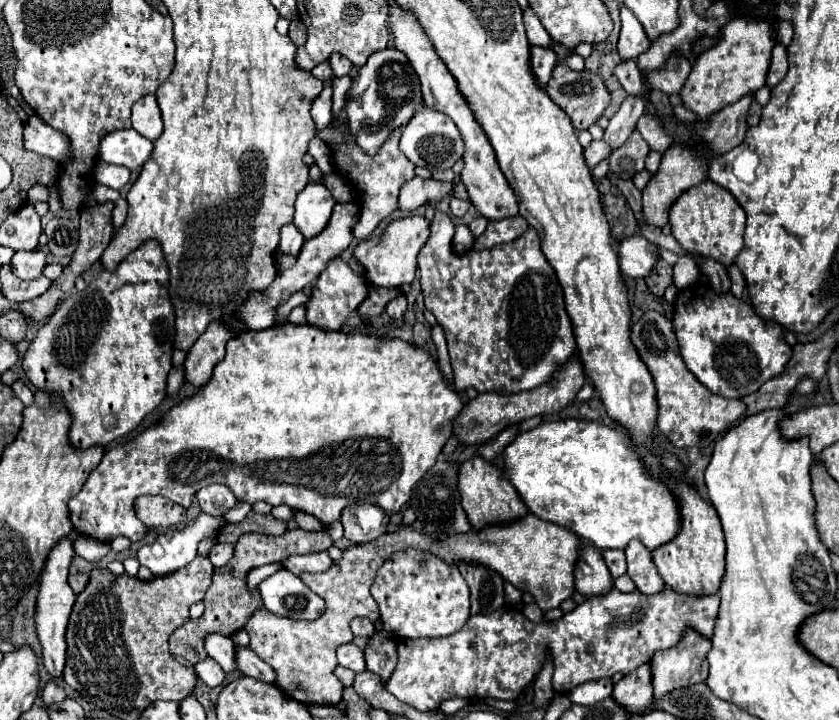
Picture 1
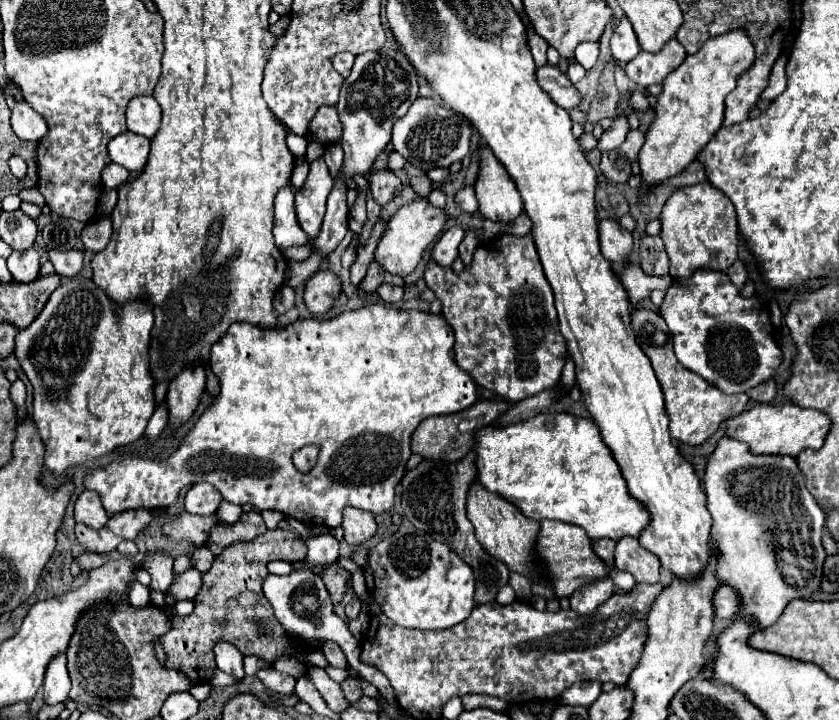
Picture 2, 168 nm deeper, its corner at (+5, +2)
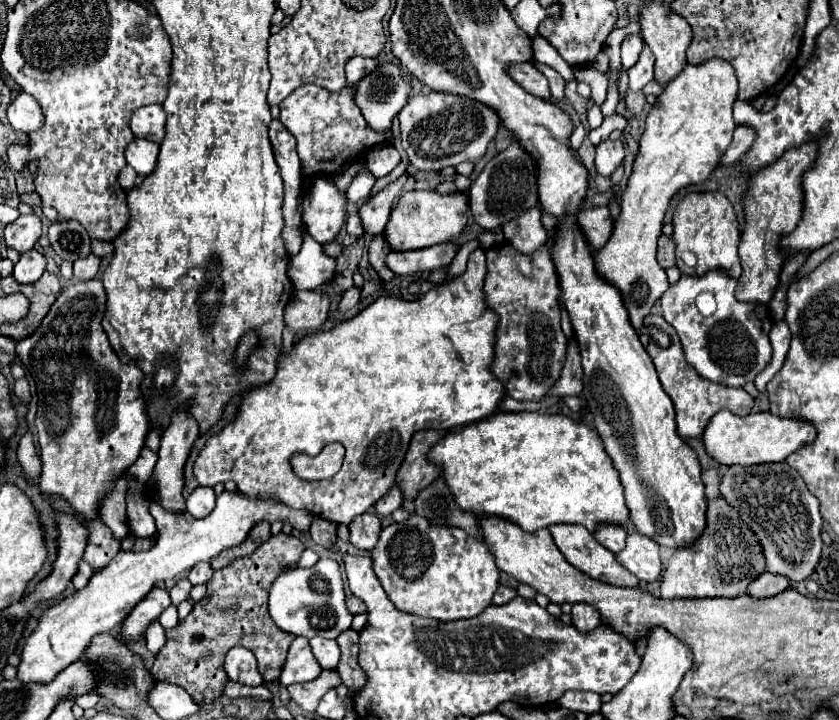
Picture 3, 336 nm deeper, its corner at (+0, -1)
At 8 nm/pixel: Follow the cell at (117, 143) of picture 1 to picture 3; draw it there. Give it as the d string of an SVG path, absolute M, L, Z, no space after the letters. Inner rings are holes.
M135 139L133 143L129 143L129 147L125 151L127 163L139 175L149 175L155 169L157 155L159 155L159 143L147 141L147 139Z

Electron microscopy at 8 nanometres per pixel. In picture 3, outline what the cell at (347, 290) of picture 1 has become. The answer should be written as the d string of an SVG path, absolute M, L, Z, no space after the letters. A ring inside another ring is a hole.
M295 291L285 307L283 321L295 333L301 329L319 329L329 313L329 297L317 291Z

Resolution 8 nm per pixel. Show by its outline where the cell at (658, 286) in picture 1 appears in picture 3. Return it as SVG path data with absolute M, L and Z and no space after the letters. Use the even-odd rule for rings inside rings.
M661 235L659 237L659 247L657 247L657 261L661 263L661 267L669 269L675 265L675 243L671 237Z

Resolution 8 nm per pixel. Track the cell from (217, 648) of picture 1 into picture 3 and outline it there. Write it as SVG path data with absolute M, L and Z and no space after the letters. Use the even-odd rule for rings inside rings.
M233 647L225 657L225 671L231 681L239 685L263 685L263 679L257 671L255 655L245 647Z

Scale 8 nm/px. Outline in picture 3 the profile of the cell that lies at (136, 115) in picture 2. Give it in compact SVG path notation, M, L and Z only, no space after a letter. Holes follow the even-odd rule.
M145 105L133 113L131 131L135 133L135 137L161 143L165 135L165 119L167 115L161 105Z

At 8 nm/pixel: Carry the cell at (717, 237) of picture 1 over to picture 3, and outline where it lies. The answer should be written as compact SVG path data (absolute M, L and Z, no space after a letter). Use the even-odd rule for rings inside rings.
M717 191L689 193L675 209L673 241L677 245L676 258L679 257L684 261L684 263L677 263L681 273L703 275L707 271L719 269L719 271L725 271L729 277L739 279L741 277L741 265L737 259L739 237L741 233L739 233L739 223L737 223L733 205L725 195Z

